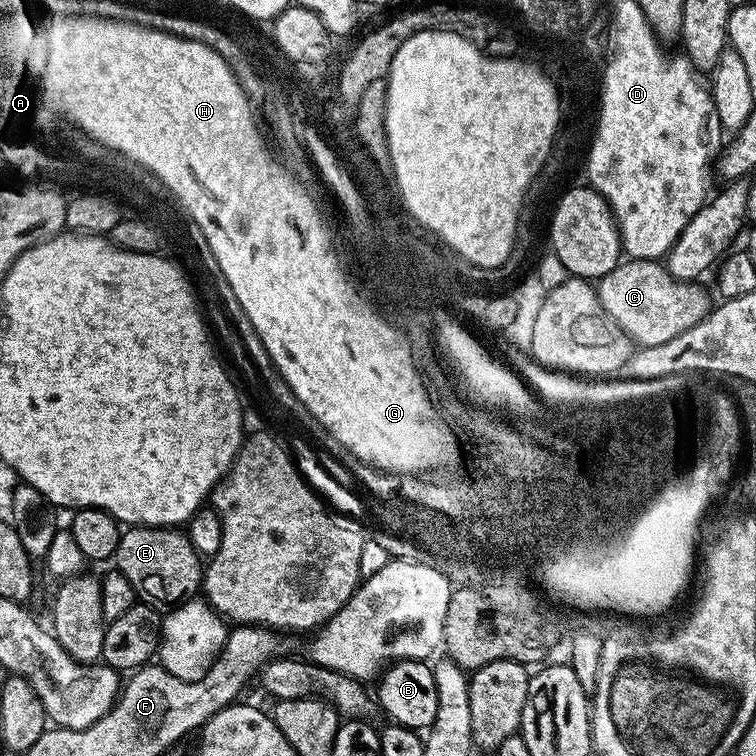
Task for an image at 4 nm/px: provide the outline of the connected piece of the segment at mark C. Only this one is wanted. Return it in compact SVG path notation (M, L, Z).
M631 258L617 264L614 270L598 280L600 301L608 317L633 342L646 347L669 342L676 335L705 320L710 311L710 303L700 286L696 282L673 279L663 263Z

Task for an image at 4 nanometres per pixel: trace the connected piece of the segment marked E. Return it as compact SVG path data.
M147 526L125 527L121 531L120 541L116 547L114 568L115 571L120 572L127 578L130 586L134 586L134 590L145 601L155 602L157 605L179 605L181 602L195 597L202 588L202 557L194 550L194 546L189 542L187 535L172 526L167 528L149 528Z

